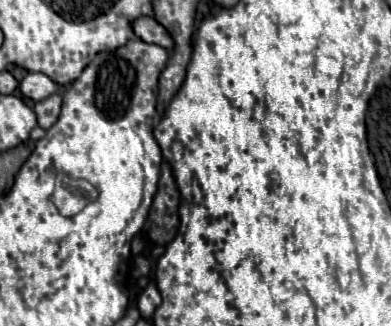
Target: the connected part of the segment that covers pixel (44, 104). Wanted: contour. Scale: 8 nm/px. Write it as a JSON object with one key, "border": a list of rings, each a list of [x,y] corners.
{"border":[[[52,94],[50,98],[42,100],[42,102],[36,102],[34,106],[34,112],[38,116],[38,126],[48,130],[60,116],[60,104],[62,104],[62,98],[60,94]]]}

